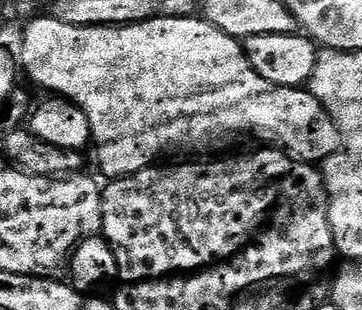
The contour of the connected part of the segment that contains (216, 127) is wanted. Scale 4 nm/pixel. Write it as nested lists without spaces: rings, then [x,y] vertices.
[[[45,16],[36,18],[24,30],[24,43],[20,46],[18,62],[24,70],[41,86],[53,95],[61,98],[68,98],[76,106],[81,106],[86,112],[86,116],[92,125],[92,142],[94,150],[96,146],[96,162],[100,165],[100,170],[105,174],[105,179],[125,178],[134,172],[142,172],[147,166],[153,165],[157,160],[164,160],[167,154],[180,154],[176,156],[204,156],[211,148],[212,142],[208,138],[220,138],[223,134],[249,134],[252,138],[257,138],[257,143],[268,148],[275,148],[291,154],[300,162],[309,164],[323,163],[333,151],[341,146],[340,130],[336,126],[335,120],[328,109],[323,106],[318,99],[312,95],[308,88],[282,88],[270,84],[270,80],[262,80],[258,72],[250,64],[250,60],[244,55],[244,47],[237,39],[226,36],[218,28],[205,22],[203,17],[193,16],[191,18],[162,18],[154,16],[149,22],[134,24],[133,26],[75,26],[74,24],[62,24],[57,18]]]

